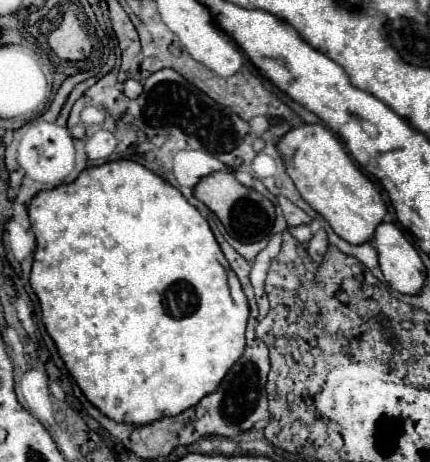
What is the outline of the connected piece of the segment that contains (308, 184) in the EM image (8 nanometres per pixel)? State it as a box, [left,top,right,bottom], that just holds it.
[277,124,387,244]

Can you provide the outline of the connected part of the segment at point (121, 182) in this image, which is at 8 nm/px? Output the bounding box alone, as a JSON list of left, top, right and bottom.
[29,160,249,424]

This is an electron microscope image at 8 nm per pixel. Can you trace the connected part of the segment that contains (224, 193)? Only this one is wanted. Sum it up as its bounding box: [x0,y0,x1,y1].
[193,170,275,242]

